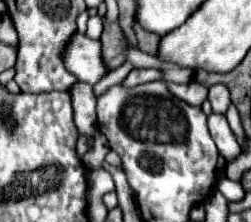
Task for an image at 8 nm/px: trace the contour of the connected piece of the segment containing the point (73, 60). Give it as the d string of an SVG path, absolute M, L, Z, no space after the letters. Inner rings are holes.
M81 33L73 35L73 41L65 51L65 65L79 81L89 85L99 83L109 71L101 55L101 43Z

